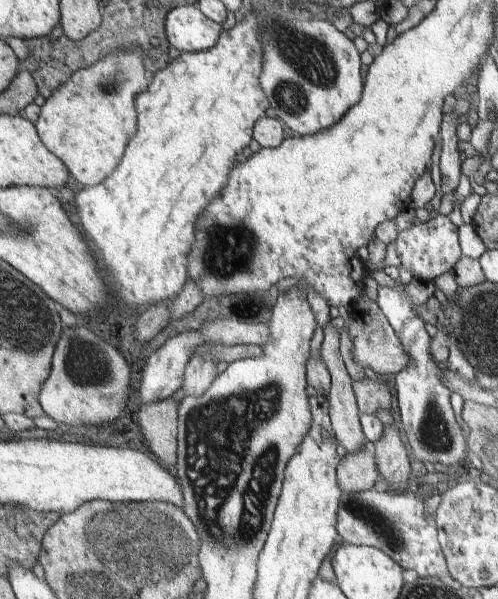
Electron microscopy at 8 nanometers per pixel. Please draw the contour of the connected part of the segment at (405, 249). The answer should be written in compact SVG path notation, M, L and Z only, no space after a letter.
M437 214L422 224L415 223L409 229L403 230L399 234L395 250L399 253L401 265L413 273L417 282L431 282L441 273L451 270L462 256L457 235L458 228L448 217Z

